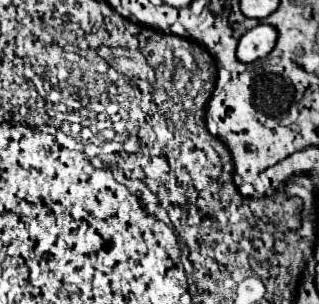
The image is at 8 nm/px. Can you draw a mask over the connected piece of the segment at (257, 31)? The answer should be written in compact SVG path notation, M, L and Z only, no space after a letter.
M259 23L257 27L249 29L237 47L237 59L243 63L253 63L261 57L267 57L277 43L277 29L273 25Z

